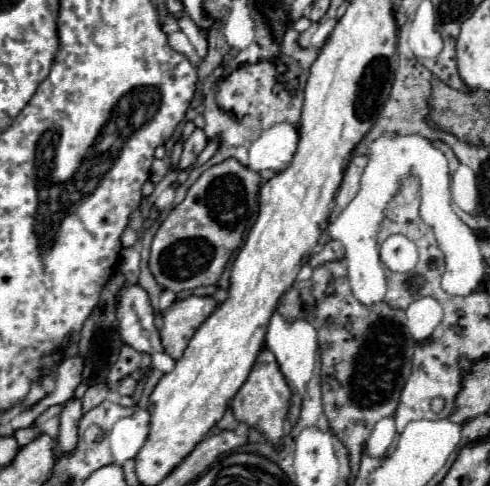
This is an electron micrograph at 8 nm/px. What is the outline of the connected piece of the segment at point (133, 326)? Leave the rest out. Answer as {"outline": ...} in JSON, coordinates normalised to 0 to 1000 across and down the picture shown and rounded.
{"outline":[[[259,584],[247,597],[239,630],[243,687],[255,708],[292,728],[333,724],[324,683],[316,671],[316,646],[304,626],[304,609],[288,588]]]}

